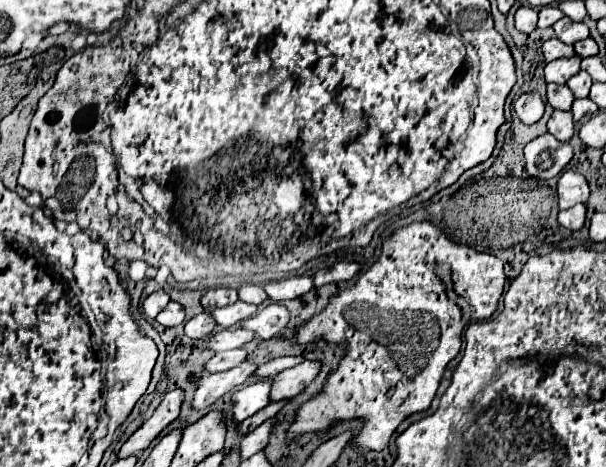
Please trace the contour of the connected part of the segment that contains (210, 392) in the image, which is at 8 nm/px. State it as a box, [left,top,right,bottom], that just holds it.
[192,362,256,410]

